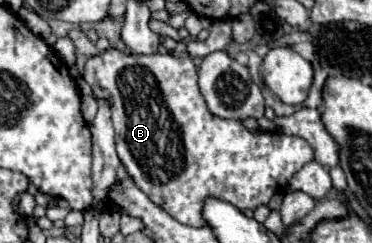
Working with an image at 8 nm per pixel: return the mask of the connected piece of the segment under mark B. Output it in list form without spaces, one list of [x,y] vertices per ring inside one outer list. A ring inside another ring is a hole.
[[[108,49],[92,59],[86,61],[86,67],[84,67],[84,75],[82,75],[94,89],[94,95],[96,97],[104,97],[110,107],[112,107],[112,121],[114,121],[114,129],[116,129],[116,151],[118,151],[118,157],[120,161],[126,165],[132,181],[148,195],[148,199],[156,205],[160,205],[168,215],[172,215],[176,221],[184,223],[184,225],[192,225],[192,227],[202,227],[202,201],[206,197],[218,197],[222,201],[228,201],[232,205],[236,205],[238,209],[246,211],[254,211],[258,205],[268,205],[270,197],[278,191],[282,191],[290,177],[302,169],[306,163],[310,163],[314,159],[314,153],[310,149],[310,145],[306,141],[302,141],[300,137],[290,137],[290,135],[284,135],[284,133],[268,133],[268,131],[248,131],[242,121],[226,121],[224,117],[214,117],[208,109],[206,109],[206,101],[198,89],[198,73],[196,73],[196,67],[192,63],[192,59],[188,55],[182,55],[182,57],[176,57],[176,55],[160,55],[160,53],[154,53],[154,55],[126,55],[118,49]]]

